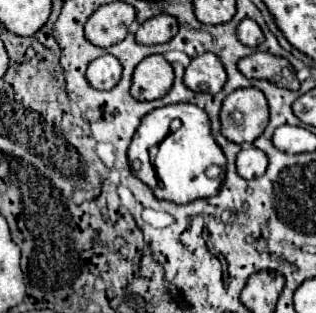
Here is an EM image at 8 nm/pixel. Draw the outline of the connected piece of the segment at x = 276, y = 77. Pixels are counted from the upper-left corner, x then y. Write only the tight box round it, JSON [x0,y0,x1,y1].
[239,53,291,87]

